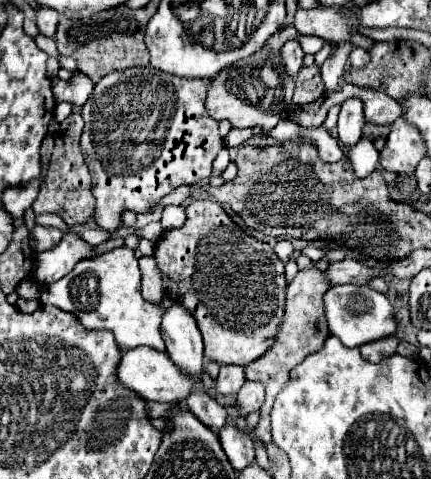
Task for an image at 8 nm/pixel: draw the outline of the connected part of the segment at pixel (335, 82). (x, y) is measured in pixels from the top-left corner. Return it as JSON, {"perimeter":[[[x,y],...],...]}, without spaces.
{"perimeter":[[[351,41],[337,45],[337,51],[321,65],[321,75],[323,75],[327,91],[339,91],[341,89],[341,75],[347,67],[347,59],[349,59],[351,49],[353,49]]]}

